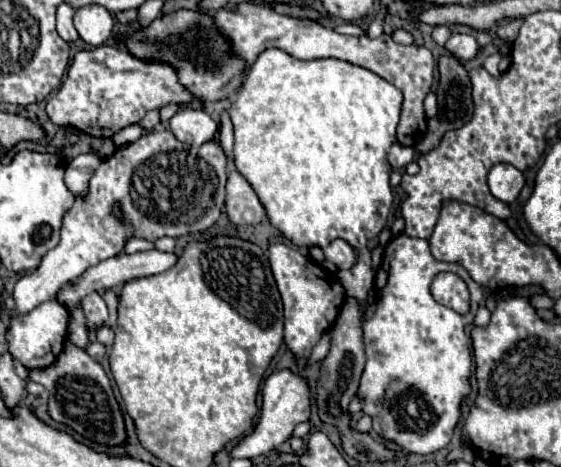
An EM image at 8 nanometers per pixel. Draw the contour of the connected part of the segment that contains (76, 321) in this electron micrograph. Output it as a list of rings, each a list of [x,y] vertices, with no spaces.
[[[81,303],[71,311],[71,323],[69,323],[69,335],[67,337],[77,347],[87,347],[89,345],[89,331],[87,331],[87,323],[85,323]]]

